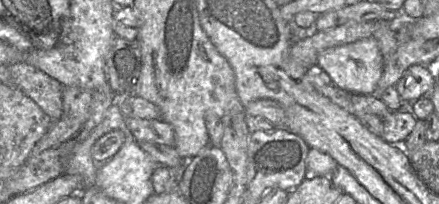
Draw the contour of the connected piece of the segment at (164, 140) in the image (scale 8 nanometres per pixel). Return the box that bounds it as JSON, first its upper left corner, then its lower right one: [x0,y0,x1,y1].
[125,117,175,147]

